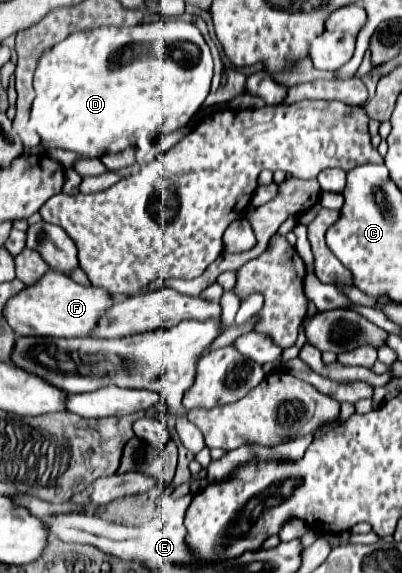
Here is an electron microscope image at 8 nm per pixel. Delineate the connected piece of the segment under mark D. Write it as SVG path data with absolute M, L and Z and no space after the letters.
M158 20L158 22L150 22L150 24L138 24L138 26L130 26L130 28L118 28L118 26L104 26L104 28L96 28L96 30L82 30L82 32L72 32L68 38L64 38L62 42L50 46L48 50L42 52L36 72L34 72L34 102L32 102L32 110L30 110L30 122L32 128L38 132L38 136L42 138L42 148L48 150L70 150L80 154L82 158L102 158L106 154L118 154L124 152L130 146L138 146L144 142L154 142L158 136L166 134L166 132L174 132L182 126L186 126L190 122L190 118L200 110L200 106L204 104L208 92L210 92L210 82L212 82L212 54L208 44L204 42L200 30L184 20Z

